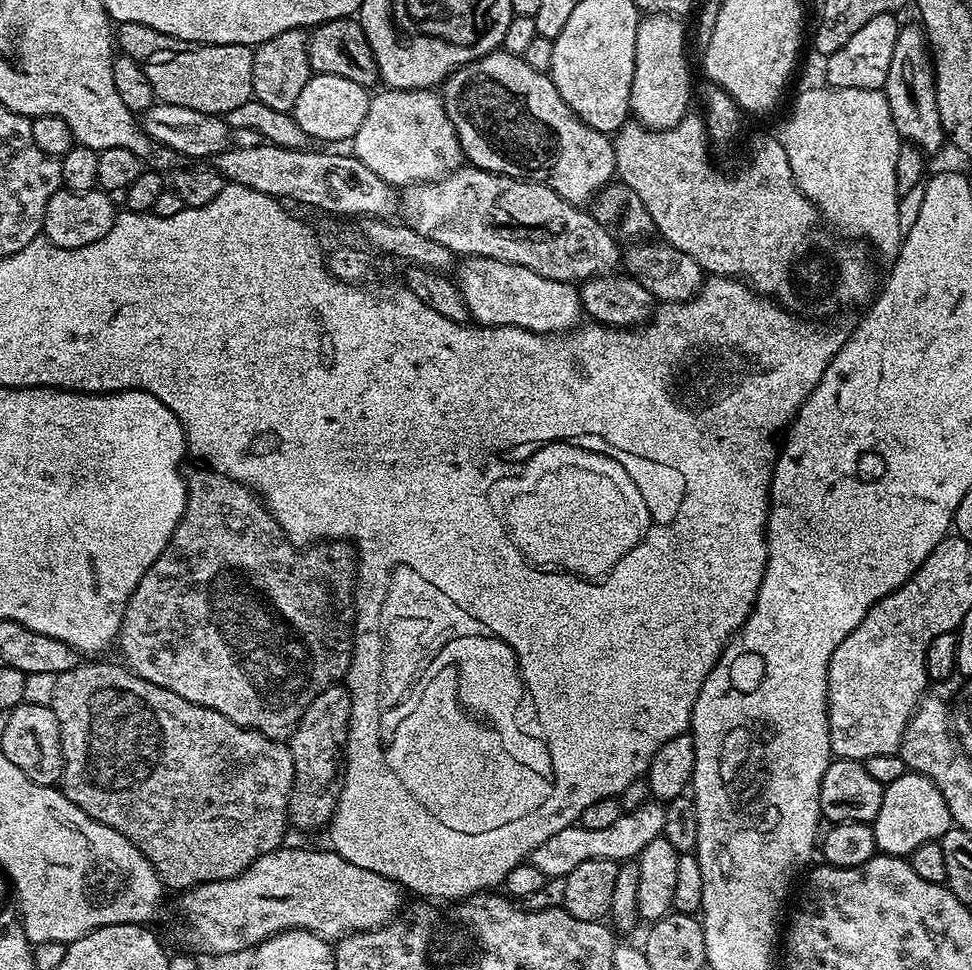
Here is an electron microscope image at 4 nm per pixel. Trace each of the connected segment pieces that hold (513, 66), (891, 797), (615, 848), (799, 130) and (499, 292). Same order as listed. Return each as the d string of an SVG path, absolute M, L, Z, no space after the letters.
M497 50L480 60L462 65L445 79L442 99L446 114L458 134L465 161L473 168L496 172L499 176L515 180L545 184L563 200L577 206L587 205L600 189L613 183L616 163L612 140L579 120L574 110L566 106L562 94L558 94L551 75L534 70L534 66L526 66L523 56Z
M904 771L898 782L884 785L882 806L876 819L871 823L876 839L876 847L886 856L911 856L918 846L931 840L939 840L953 828L950 810L946 807L946 798L938 791L938 786L930 782L928 776L917 772Z
M649 802L638 806L638 810L621 811L618 822L612 823L611 826L605 826L602 830L586 830L579 826L573 826L566 830L558 830L558 834L552 835L551 838L546 838L546 842L542 842L542 846L538 846L538 850L534 850L531 853L530 862L534 866L538 866L538 870L542 870L542 874L546 878L569 876L574 870L574 866L582 866L582 862L590 862L591 860L632 862L639 857L642 850L646 850L646 846L650 846L650 842L654 842L654 838L664 835L665 826L666 814L664 813L664 804Z
M808 88L792 104L792 113L778 129L780 145L790 158L790 170L802 194L811 200L821 217L841 237L856 242L869 240L882 255L895 258L900 253L902 235L898 228L900 195L894 182L894 162L898 162L900 135L890 118L890 102L879 88Z
M469 256L463 263L459 265L458 291L469 317L477 325L563 334L581 323L580 289L575 283L546 278L542 274L534 274L534 270L526 270L526 266L502 262L498 258Z

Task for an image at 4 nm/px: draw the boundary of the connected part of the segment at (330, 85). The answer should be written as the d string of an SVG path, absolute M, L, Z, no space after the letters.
M325 72L314 74L302 86L302 94L298 94L298 102L294 102L292 116L302 126L302 130L313 141L344 140L351 141L358 126L362 126L366 118L366 110L370 92L367 87L358 82L350 82L350 78L338 78L338 74Z

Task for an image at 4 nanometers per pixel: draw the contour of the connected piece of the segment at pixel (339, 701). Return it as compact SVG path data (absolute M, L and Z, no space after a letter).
M347 687L322 690L322 694L310 702L287 741L294 758L294 782L288 799L288 819L293 829L312 832L315 828L323 829L331 821L340 796L340 763L348 738L351 705Z

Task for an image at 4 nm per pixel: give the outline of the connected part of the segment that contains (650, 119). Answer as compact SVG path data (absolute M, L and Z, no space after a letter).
M648 14L638 26L638 38L634 46L634 78L630 90L630 112L635 123L660 132L664 128L678 126L684 115L689 111L688 103L694 100L694 77L688 69L688 52L684 49L684 28L675 16Z

